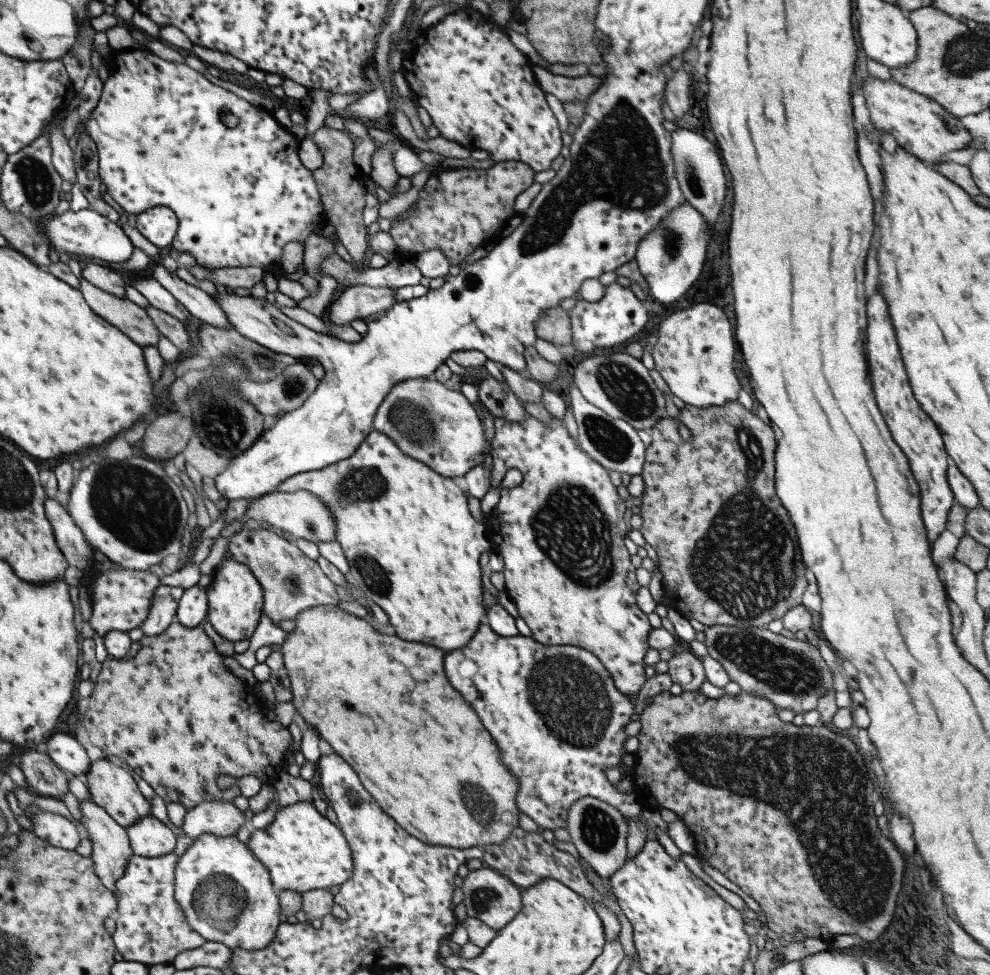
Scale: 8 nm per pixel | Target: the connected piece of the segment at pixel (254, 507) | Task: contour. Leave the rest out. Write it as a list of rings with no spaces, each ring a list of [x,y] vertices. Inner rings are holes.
[[[295,490],[295,492],[273,492],[267,496],[257,498],[245,512],[245,520],[255,522],[267,522],[271,526],[277,526],[295,538],[305,538],[309,542],[335,542],[337,540],[337,522],[333,520],[329,506],[309,490]]]

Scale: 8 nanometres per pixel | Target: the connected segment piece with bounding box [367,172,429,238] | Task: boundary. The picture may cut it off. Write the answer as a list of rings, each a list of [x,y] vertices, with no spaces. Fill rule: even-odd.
[[[421,172],[421,174],[411,176],[411,184],[413,184],[413,186],[411,186],[407,192],[399,192],[395,198],[389,198],[385,204],[379,204],[377,220],[375,220],[373,224],[367,226],[369,238],[373,238],[377,232],[381,232],[381,228],[379,228],[379,220],[393,218],[393,216],[397,216],[399,212],[409,210],[409,208],[417,202],[417,194],[419,194],[419,190],[425,186],[427,180],[429,180],[429,172]]]

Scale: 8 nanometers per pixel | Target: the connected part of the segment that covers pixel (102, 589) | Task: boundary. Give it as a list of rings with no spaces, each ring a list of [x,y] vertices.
[[[95,560],[81,568],[83,572],[81,586],[89,590],[91,598],[91,616],[85,622],[101,638],[111,630],[129,632],[133,628],[141,628],[145,624],[145,618],[149,618],[149,608],[153,604],[155,590],[161,586],[161,578],[149,570],[131,570],[113,560],[109,562],[111,562],[109,570],[97,570]]]

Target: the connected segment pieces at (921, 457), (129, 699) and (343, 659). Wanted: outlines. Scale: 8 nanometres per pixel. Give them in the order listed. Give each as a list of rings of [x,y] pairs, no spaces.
[[[873,294],[867,300],[867,332],[865,332],[865,354],[867,354],[867,364],[869,364],[869,380],[873,386],[875,402],[877,408],[889,428],[889,434],[893,442],[901,448],[909,462],[909,470],[913,478],[917,480],[919,492],[921,492],[921,520],[927,530],[927,540],[933,544],[943,530],[947,530],[947,516],[951,506],[955,504],[953,492],[947,482],[947,466],[949,454],[945,452],[945,444],[941,438],[941,432],[937,430],[937,424],[931,422],[927,414],[923,414],[921,404],[915,402],[913,390],[909,390],[909,382],[905,376],[903,360],[897,350],[897,342],[893,336],[891,322],[887,318],[885,302],[879,294]]]
[[[173,622],[167,626],[167,630],[159,636],[143,636],[141,640],[141,648],[137,652],[137,656],[133,656],[131,660],[123,662],[123,660],[105,660],[101,664],[101,672],[95,676],[95,686],[93,686],[93,694],[89,696],[89,704],[87,704],[87,710],[83,712],[83,728],[87,732],[87,738],[89,738],[89,744],[93,748],[99,748],[103,758],[109,758],[117,764],[123,764],[125,768],[133,770],[143,782],[147,782],[151,786],[151,790],[167,804],[173,804],[173,802],[179,802],[187,812],[191,808],[195,808],[197,804],[201,802],[207,802],[207,800],[233,800],[237,796],[241,796],[241,790],[239,786],[235,784],[227,784],[223,790],[217,786],[217,780],[219,776],[227,776],[227,778],[233,778],[233,780],[241,780],[245,776],[253,776],[255,780],[259,780],[261,784],[265,784],[271,776],[277,776],[283,772],[283,766],[285,766],[285,750],[289,746],[289,740],[291,740],[291,734],[287,728],[283,728],[279,722],[269,722],[267,720],[267,708],[263,706],[263,702],[259,700],[259,696],[255,694],[255,690],[251,686],[247,686],[245,682],[237,680],[223,664],[221,664],[221,654],[215,650],[213,642],[203,634],[201,628],[193,626],[193,628],[187,628],[183,626],[181,622]]]
[[[317,606],[317,608],[309,608],[305,612],[301,612],[295,620],[295,630],[287,636],[285,644],[277,646],[277,650],[281,652],[285,670],[289,674],[291,692],[293,692],[291,704],[297,708],[297,714],[307,722],[309,728],[313,728],[321,736],[321,740],[325,740],[333,748],[335,756],[345,760],[355,770],[365,792],[369,792],[373,796],[373,800],[379,804],[379,808],[385,814],[389,814],[401,828],[405,828],[407,834],[415,836],[425,846],[469,850],[469,848],[485,848],[491,844],[503,844],[511,836],[511,832],[519,826],[517,824],[519,814],[521,814],[521,810],[517,808],[517,794],[521,788],[519,780],[513,778],[511,768],[507,768],[503,764],[501,752],[495,746],[493,736],[489,736],[489,732],[481,726],[479,718],[475,716],[475,712],[463,700],[459,700],[459,694],[445,680],[445,676],[443,676],[445,668],[441,668],[441,662],[445,658],[443,650],[425,646],[425,644],[411,644],[411,642],[403,642],[395,636],[379,634],[369,624],[369,618],[349,616],[341,610],[337,610],[335,606]]]

